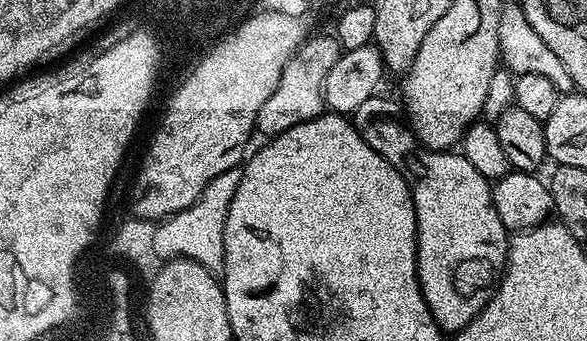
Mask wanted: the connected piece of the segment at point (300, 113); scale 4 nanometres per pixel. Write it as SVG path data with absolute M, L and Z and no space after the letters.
M330 32L319 33L316 37L315 34L308 36L300 45L299 50L289 59L289 63L285 63L273 95L269 95L269 99L261 103L261 111L257 111L255 128L260 134L264 133L264 138L276 137L279 133L289 131L289 127L313 119L324 112L325 78L329 75L333 63L337 63L340 52L339 41Z

